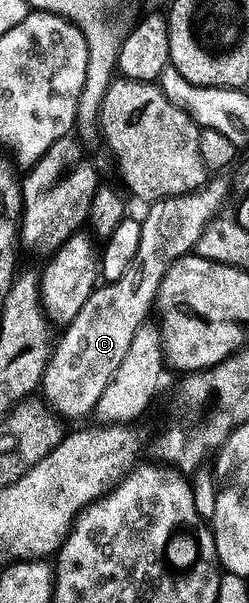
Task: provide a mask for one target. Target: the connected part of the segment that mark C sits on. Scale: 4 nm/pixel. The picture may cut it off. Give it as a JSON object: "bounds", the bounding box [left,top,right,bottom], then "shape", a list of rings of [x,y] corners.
{"bounds":[41,176,232,420],"shape":[[[225,176],[214,177],[205,187],[190,195],[183,195],[171,199],[152,203],[148,207],[146,218],[142,219],[141,243],[137,248],[137,257],[134,258],[132,266],[125,272],[125,277],[117,283],[106,283],[98,287],[87,300],[77,318],[72,324],[64,329],[63,338],[56,343],[51,355],[50,365],[43,376],[41,392],[48,407],[63,420],[75,420],[87,415],[91,416],[97,409],[109,382],[121,368],[125,357],[129,354],[129,347],[133,344],[137,330],[143,324],[150,321],[150,314],[154,313],[159,299],[160,286],[167,276],[175,261],[194,253],[201,236],[210,223],[224,211],[223,206],[227,202],[229,194],[232,195],[232,181]]]}

